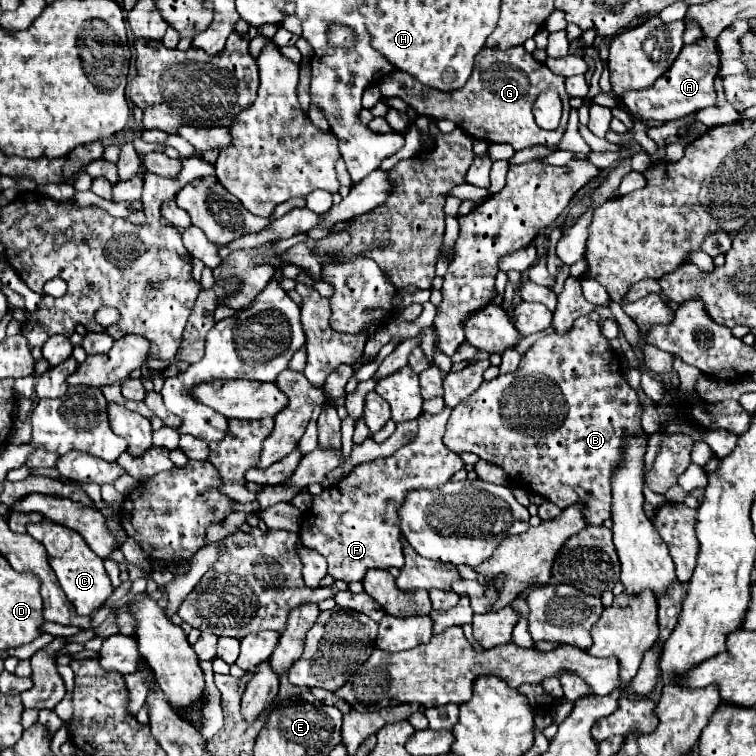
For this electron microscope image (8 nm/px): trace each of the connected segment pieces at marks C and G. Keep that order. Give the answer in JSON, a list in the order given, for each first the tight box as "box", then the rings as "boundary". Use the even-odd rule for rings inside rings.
[{"box":[26,520,112,616],"boundary":[[[50,520],[30,524],[30,526],[26,526],[26,530],[34,540],[44,544],[44,548],[48,552],[48,562],[50,562],[52,570],[56,572],[58,582],[60,582],[66,598],[74,604],[76,612],[80,616],[90,616],[96,608],[100,608],[112,592],[112,582],[106,574],[104,562],[86,546],[84,538],[78,532],[64,528],[56,522],[50,522]]]},{"box":[378,46,570,150],"boundary":[[[522,46],[510,48],[508,52],[482,48],[476,58],[476,68],[474,68],[470,80],[466,82],[466,86],[462,86],[462,90],[452,90],[452,92],[430,90],[428,86],[422,86],[416,78],[408,76],[402,70],[394,70],[386,78],[382,78],[382,82],[378,86],[380,86],[382,96],[402,98],[418,114],[430,114],[434,118],[448,118],[448,120],[456,122],[458,128],[462,128],[476,140],[506,142],[514,150],[522,150],[522,148],[534,146],[534,144],[556,146],[566,130],[568,112],[570,112],[570,104],[568,104],[570,96],[564,90],[564,78],[554,74],[546,64],[534,60]],[[500,56],[506,56],[508,60],[502,60]],[[542,90],[556,90],[564,104],[562,120],[556,130],[542,130],[534,120],[534,114],[532,114],[534,102]]]}]

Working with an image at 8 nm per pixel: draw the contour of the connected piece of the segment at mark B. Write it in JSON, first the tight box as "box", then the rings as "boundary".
{"box":[444,312,646,526],"boundary":[[[590,312],[582,318],[578,318],[574,322],[574,328],[560,336],[560,334],[548,334],[544,338],[540,338],[524,356],[522,356],[522,362],[518,366],[516,372],[510,372],[510,374],[502,374],[502,376],[496,376],[494,380],[490,382],[482,382],[482,386],[470,394],[470,398],[466,398],[466,402],[460,402],[452,414],[450,414],[450,420],[448,420],[448,426],[446,426],[446,434],[444,434],[444,444],[456,452],[456,454],[462,454],[462,452],[474,452],[478,454],[482,460],[486,462],[492,462],[496,466],[500,466],[510,482],[514,486],[520,486],[524,490],[530,490],[534,494],[540,494],[544,496],[546,500],[554,502],[556,506],[560,506],[562,510],[570,504],[576,504],[576,502],[584,502],[586,508],[584,508],[584,514],[586,514],[586,522],[588,524],[594,524],[594,526],[602,526],[604,520],[610,518],[610,510],[612,510],[612,476],[614,472],[618,470],[622,458],[624,458],[624,442],[626,438],[630,436],[646,436],[642,424],[640,424],[640,416],[642,416],[642,402],[638,398],[638,392],[632,390],[628,386],[628,382],[624,380],[622,372],[620,372],[620,360],[616,356],[616,352],[612,350],[610,342],[604,338],[604,334],[600,332],[600,324],[598,324],[598,314],[596,312]]]}

